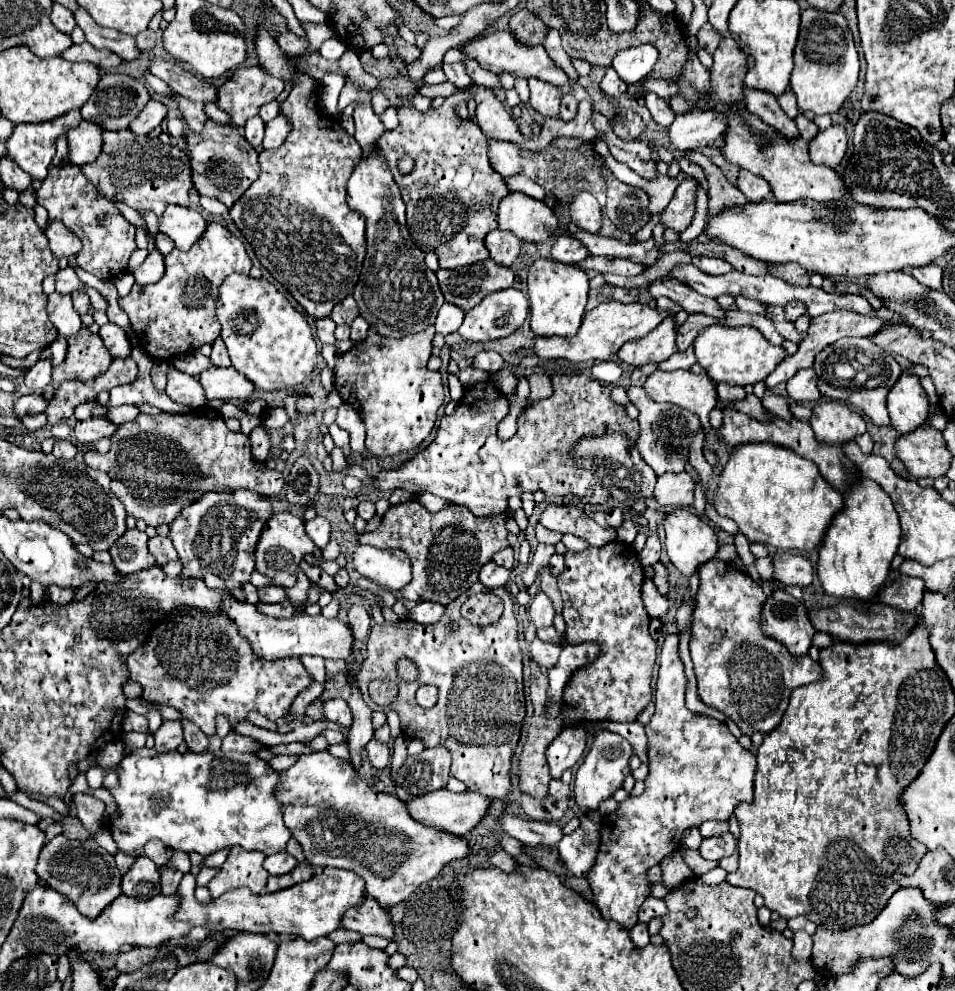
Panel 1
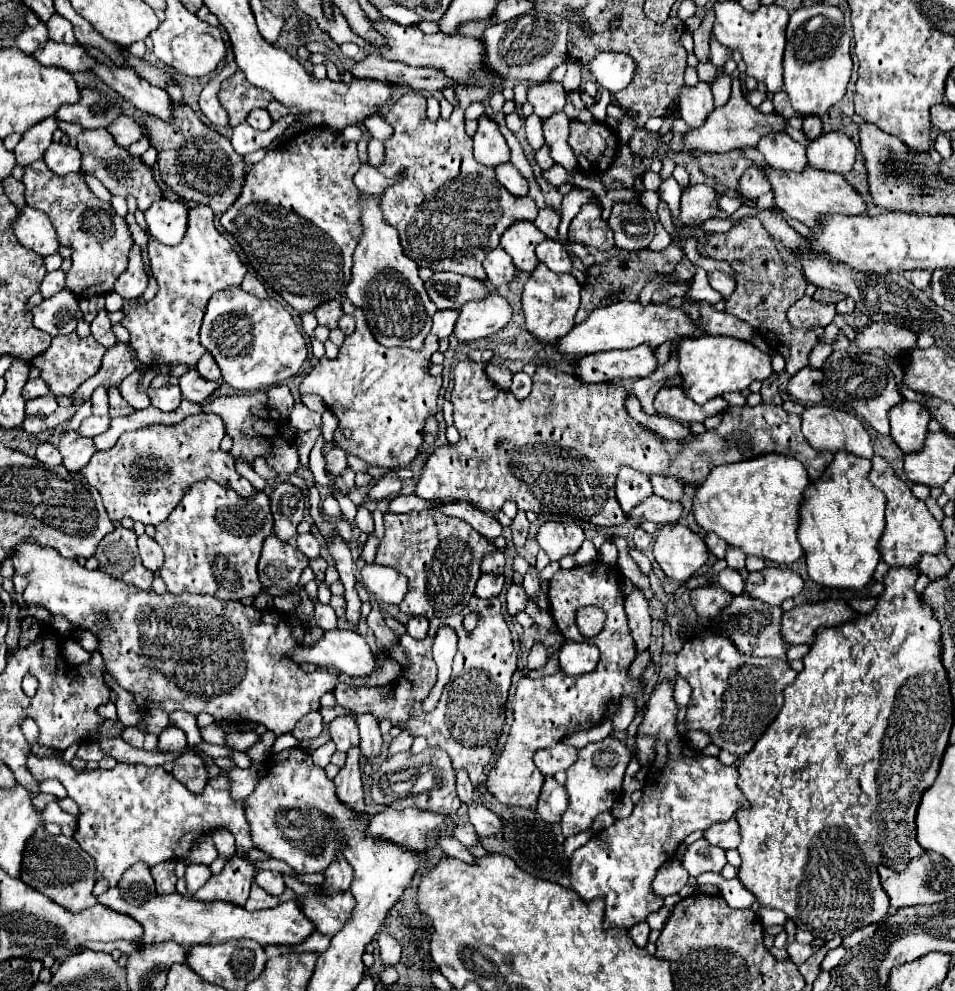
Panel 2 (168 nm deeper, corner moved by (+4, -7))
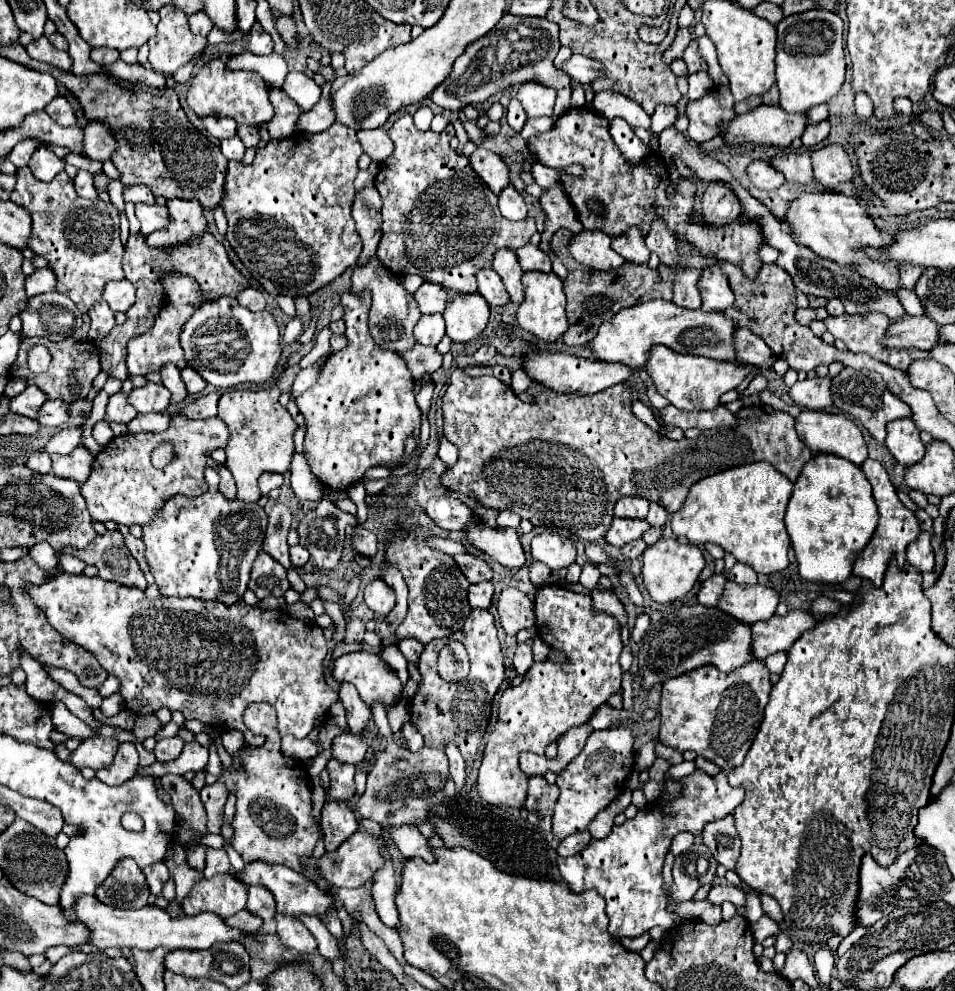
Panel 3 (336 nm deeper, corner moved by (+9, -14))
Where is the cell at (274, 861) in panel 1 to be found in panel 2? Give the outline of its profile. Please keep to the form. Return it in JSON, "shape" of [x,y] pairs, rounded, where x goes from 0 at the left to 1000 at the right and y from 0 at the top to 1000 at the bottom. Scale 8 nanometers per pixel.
{"shape":[[[270,879],[268,891],[274,897],[279,897],[283,903],[293,905],[297,901],[297,887],[295,887],[293,881],[287,881],[287,879]]]}

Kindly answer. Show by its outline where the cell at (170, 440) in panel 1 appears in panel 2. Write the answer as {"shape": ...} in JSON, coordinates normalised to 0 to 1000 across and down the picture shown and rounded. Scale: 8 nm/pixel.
{"shape":[[[220,417],[199,419],[184,429],[157,429],[145,435],[134,435],[126,439],[117,453],[103,455],[86,473],[86,481],[103,493],[117,526],[136,522],[151,530],[165,530],[180,518],[203,485],[222,483],[245,493],[251,502],[268,497],[262,485],[247,475],[243,459],[230,455],[235,439],[235,425]]]}

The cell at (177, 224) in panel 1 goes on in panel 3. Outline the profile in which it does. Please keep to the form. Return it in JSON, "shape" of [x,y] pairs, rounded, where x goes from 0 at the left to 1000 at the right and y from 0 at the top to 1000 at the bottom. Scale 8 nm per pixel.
{"shape":[[[143,206],[141,208],[141,216],[148,222],[148,236],[150,238],[154,238],[154,236],[158,236],[162,232],[175,230],[179,226],[177,212],[173,208],[166,208],[166,206],[160,206],[160,208]]]}

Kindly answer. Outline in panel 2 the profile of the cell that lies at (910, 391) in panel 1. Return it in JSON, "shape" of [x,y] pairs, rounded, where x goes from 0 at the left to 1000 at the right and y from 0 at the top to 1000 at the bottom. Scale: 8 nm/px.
{"shape":[[[945,405],[932,415],[932,433],[934,443],[947,457],[957,457],[968,451],[974,417],[968,409],[957,405]]]}

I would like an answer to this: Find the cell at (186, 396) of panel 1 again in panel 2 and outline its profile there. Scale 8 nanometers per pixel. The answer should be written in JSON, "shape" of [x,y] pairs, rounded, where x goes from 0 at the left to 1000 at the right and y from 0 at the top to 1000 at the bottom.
{"shape":[[[172,388],[168,393],[157,391],[153,397],[157,401],[157,407],[168,415],[182,415],[191,405],[191,397],[186,388]]]}

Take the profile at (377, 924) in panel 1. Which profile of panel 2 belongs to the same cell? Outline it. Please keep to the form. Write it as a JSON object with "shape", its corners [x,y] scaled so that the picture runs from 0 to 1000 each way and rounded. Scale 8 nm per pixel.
{"shape":[[[297,883],[297,891],[304,899],[308,899],[316,921],[323,925],[323,929],[329,929],[327,933],[331,933],[331,939],[337,943],[350,946],[373,915],[366,899],[339,903],[333,893],[320,893],[306,883]]]}

